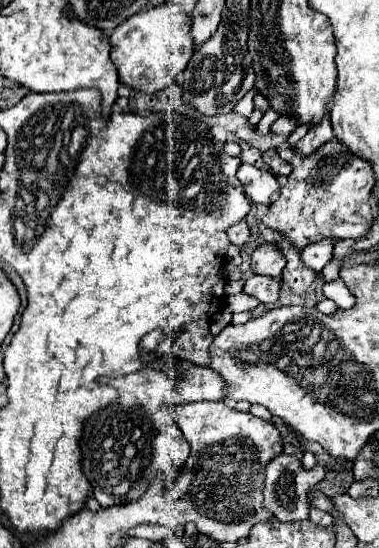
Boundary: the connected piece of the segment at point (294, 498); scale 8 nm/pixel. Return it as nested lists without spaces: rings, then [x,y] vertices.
[[[289,432],[285,438],[281,438],[281,446],[291,444],[295,448],[295,454],[285,454],[283,450],[279,452],[279,456],[275,456],[267,466],[265,466],[265,486],[263,486],[263,506],[267,506],[267,510],[271,510],[271,514],[279,520],[279,522],[295,522],[295,520],[305,520],[309,514],[309,504],[307,504],[307,494],[313,486],[317,486],[323,478],[325,478],[325,468],[317,466],[317,468],[303,468],[303,454],[305,454],[305,446],[299,442],[295,432]]]

